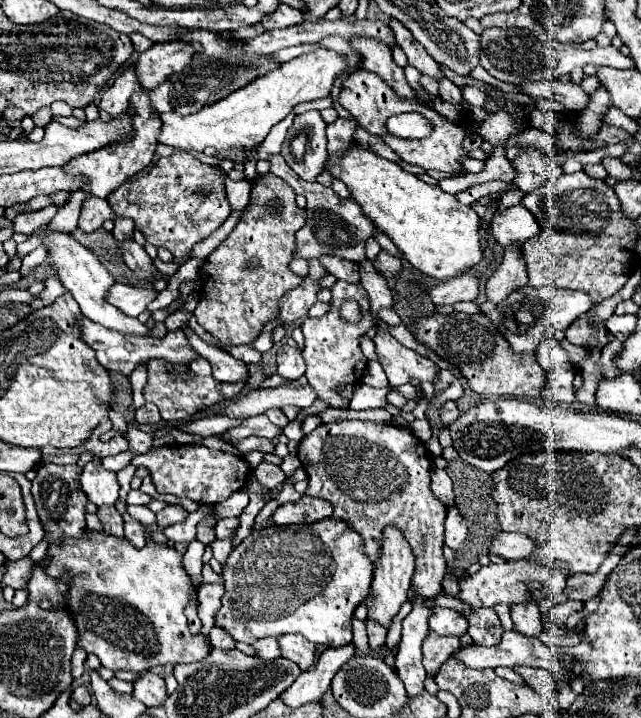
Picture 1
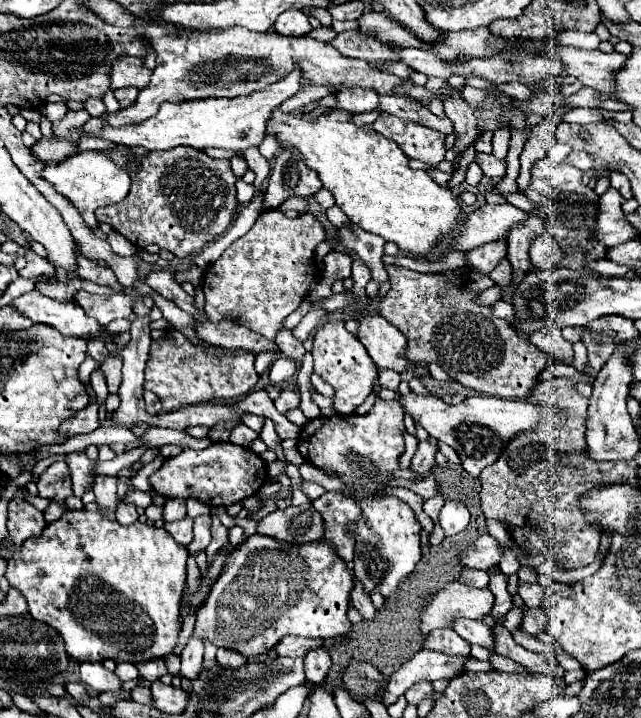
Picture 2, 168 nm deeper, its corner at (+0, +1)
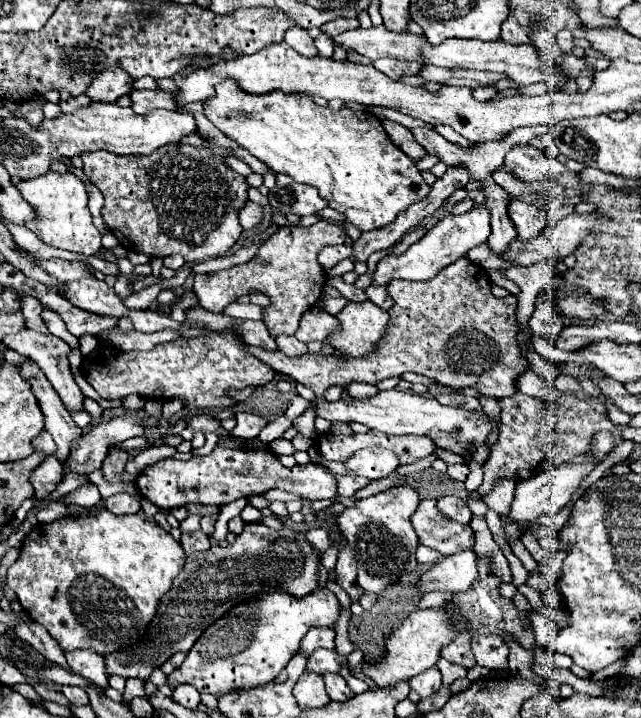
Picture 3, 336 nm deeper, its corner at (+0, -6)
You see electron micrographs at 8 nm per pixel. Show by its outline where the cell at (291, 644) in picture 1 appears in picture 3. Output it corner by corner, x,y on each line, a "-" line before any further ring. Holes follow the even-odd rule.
325,672
323,674
323,682
325,682
325,690
329,694
329,698
333,702
345,702
349,698
353,698
355,694
347,688
345,680
339,676
339,674
331,674
331,672

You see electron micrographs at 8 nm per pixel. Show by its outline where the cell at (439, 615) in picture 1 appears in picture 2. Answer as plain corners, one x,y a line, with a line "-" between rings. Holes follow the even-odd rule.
457,621
457,625
453,625
453,629
471,645
481,645
485,649
489,649
491,653
495,653
495,633
493,633
493,625
487,625
483,621

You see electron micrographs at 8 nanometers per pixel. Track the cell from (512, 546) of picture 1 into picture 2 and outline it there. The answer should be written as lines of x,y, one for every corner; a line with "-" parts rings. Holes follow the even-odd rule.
481,535
473,541
473,545
467,547
465,555
459,559
459,565
463,569
485,569
489,571
495,567
501,559
501,545
491,535

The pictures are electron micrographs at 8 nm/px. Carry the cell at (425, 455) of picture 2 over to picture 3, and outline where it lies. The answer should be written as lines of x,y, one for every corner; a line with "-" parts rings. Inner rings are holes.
401,486
401,488
391,488
387,492
363,498
353,508
347,508
341,514
341,532
347,544
353,548
359,562
357,582
367,592
379,594
387,586
401,580
401,576
417,568
415,548
419,546
419,540
411,524
411,516
417,510
419,502
421,498
415,488
-
383,526
391,536
383,536

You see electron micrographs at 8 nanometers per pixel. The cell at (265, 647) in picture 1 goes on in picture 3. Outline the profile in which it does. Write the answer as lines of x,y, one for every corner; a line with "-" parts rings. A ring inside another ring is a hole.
311,628
305,634
305,638
301,640
299,654
311,656
313,650
317,650
317,648
327,648
327,650
335,648
335,630
333,628

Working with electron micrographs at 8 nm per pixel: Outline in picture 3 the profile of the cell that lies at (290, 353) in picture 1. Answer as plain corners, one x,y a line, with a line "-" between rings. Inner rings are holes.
279,336
277,338
277,348
285,352
287,356
303,356
307,354
307,346
299,342
295,336

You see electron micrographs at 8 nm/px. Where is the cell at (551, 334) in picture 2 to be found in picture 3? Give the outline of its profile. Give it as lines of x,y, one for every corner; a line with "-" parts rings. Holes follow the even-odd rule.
539,296
535,312
529,320
529,328
535,336
541,336
547,342
555,342
559,332
563,330
563,318
559,316
557,308
553,308
553,302
549,302
549,296

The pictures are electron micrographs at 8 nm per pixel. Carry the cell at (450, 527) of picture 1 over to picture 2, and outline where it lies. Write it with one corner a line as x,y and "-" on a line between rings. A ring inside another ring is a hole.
445,499
445,505
439,513
439,525
445,535
457,535
469,525
469,511
459,499

